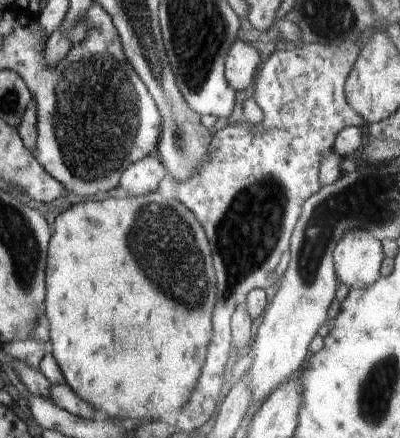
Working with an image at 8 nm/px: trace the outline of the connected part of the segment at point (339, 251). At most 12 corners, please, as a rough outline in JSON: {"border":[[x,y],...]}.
{"border":[[349,230],[334,248],[336,277],[365,290],[380,277],[380,240]]}

